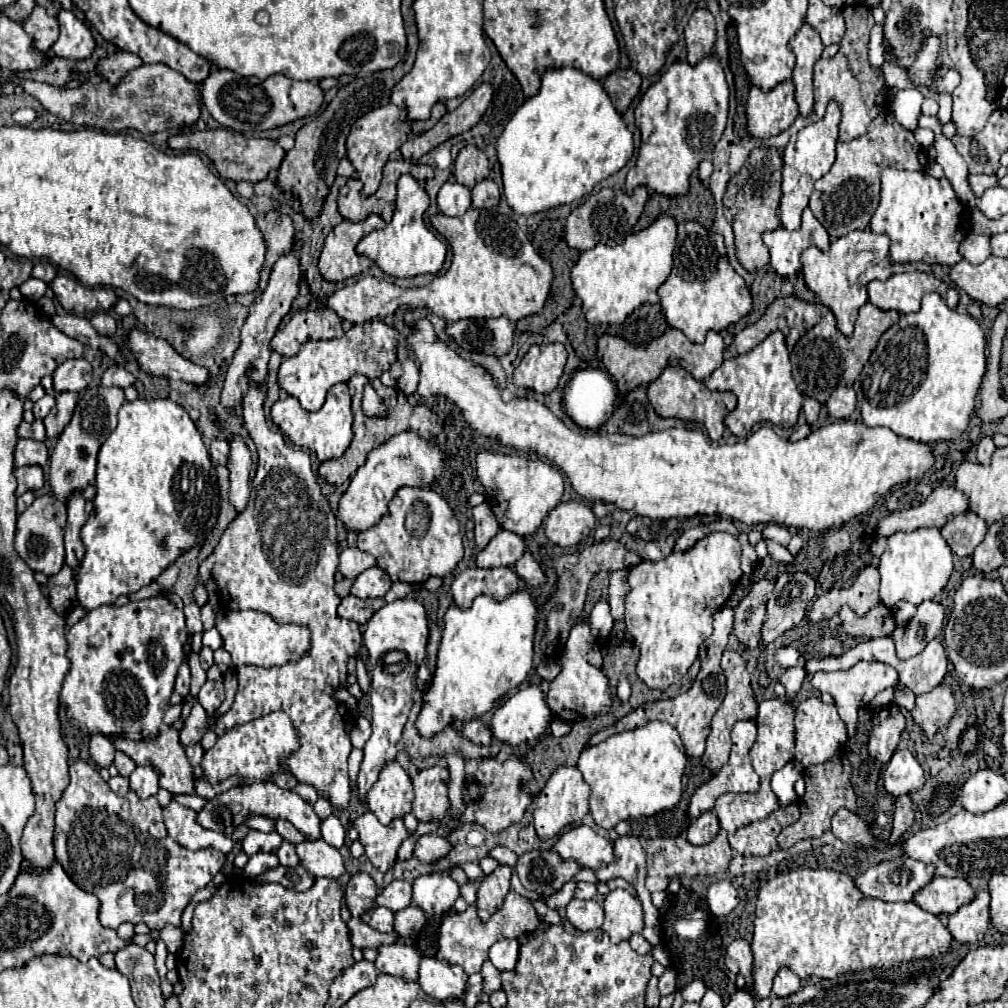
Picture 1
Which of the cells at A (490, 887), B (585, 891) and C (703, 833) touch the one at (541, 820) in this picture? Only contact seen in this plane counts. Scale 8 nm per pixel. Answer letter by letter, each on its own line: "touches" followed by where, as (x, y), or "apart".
A: apart
B: apart
C: apart

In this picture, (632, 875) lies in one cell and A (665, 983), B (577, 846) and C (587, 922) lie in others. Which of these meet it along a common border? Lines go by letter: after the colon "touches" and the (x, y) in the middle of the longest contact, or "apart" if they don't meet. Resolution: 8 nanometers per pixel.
A: apart
B: touches (613, 854)
C: apart

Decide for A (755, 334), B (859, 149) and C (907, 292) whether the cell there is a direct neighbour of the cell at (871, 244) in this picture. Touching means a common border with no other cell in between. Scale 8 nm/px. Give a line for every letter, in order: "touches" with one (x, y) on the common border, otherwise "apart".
A: touches (825, 305)
B: touches (849, 232)
C: touches (868, 282)

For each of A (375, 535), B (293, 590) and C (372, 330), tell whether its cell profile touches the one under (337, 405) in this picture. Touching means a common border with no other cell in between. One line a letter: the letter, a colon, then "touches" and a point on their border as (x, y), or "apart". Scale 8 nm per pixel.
A: apart
B: touches (289, 440)
C: touches (321, 405)

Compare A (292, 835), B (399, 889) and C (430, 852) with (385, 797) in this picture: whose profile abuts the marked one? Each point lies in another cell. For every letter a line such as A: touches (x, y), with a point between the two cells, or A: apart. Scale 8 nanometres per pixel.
A: apart
B: apart
C: apart

